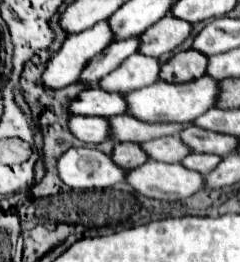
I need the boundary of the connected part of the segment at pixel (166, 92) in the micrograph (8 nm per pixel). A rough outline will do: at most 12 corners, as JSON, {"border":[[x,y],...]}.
{"border":[[211,75],[125,95],[141,121],[193,121],[219,101]]}

